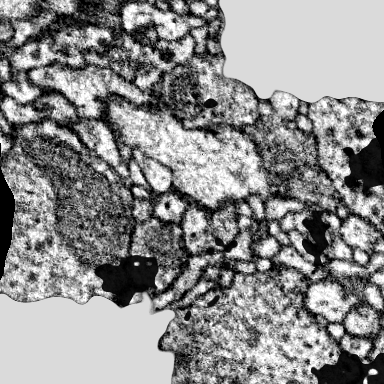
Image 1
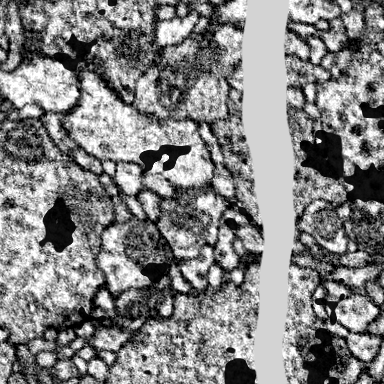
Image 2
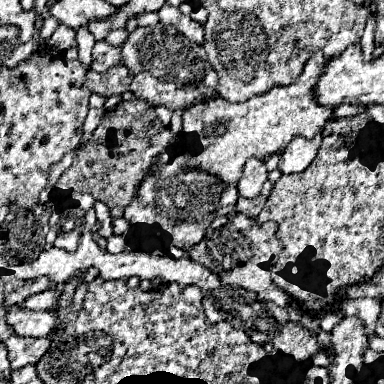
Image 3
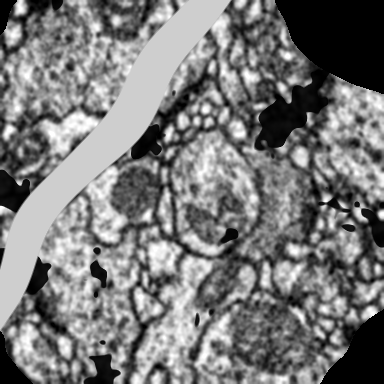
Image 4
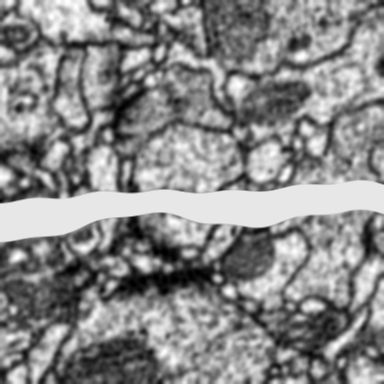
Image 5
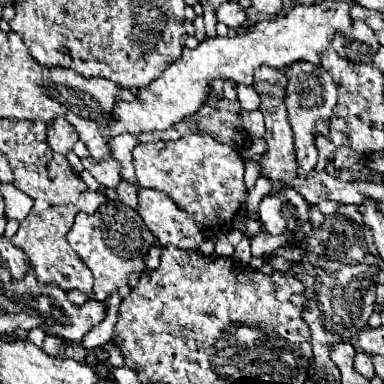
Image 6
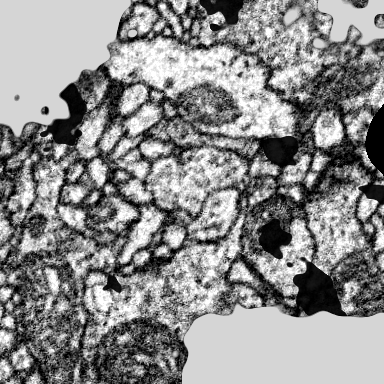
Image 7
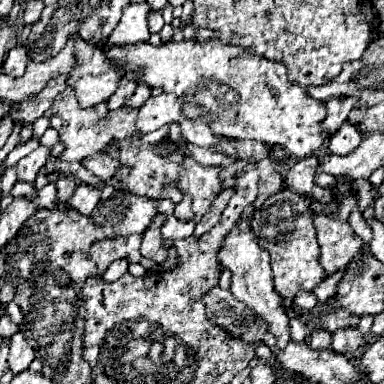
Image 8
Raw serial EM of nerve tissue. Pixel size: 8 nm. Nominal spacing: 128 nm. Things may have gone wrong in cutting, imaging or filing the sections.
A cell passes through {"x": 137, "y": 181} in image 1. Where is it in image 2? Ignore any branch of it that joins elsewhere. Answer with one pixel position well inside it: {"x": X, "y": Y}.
{"x": 131, "y": 203}

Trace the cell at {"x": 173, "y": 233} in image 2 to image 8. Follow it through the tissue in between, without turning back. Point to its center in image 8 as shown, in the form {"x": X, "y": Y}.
{"x": 202, "y": 184}

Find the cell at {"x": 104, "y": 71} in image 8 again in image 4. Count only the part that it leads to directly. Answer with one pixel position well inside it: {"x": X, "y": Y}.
{"x": 383, "y": 213}

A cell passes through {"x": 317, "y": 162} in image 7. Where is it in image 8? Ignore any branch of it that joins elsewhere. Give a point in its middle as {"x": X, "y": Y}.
{"x": 375, "y": 147}

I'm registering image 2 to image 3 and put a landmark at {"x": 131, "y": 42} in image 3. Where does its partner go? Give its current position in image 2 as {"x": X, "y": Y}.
{"x": 232, "y": 44}

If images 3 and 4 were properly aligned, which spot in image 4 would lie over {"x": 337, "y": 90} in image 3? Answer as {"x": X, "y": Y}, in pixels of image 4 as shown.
{"x": 165, "y": 370}

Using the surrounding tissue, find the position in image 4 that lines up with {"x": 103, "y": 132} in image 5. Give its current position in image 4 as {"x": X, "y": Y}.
{"x": 295, "y": 167}

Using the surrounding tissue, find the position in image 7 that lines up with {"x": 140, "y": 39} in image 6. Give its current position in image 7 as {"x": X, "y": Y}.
{"x": 243, "y": 39}

